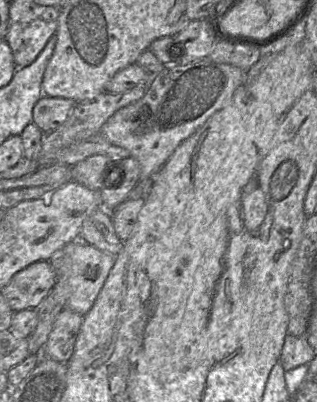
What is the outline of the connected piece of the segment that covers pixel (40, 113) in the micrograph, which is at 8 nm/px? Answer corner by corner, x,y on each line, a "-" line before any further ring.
43,96
37,101
32,111
34,123
44,135
60,127
72,112
75,101
62,97

